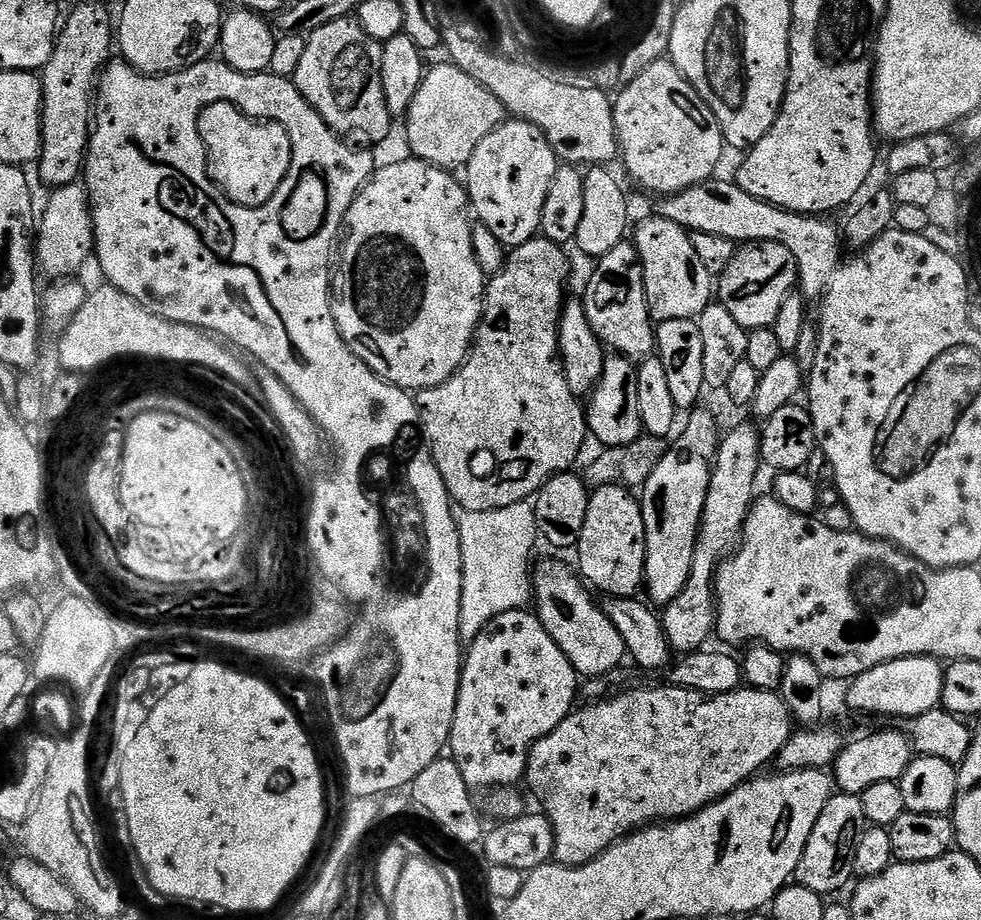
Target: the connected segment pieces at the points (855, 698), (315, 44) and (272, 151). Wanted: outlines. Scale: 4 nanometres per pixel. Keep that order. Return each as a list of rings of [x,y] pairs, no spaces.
[[[907,656],[901,660],[888,660],[866,670],[847,685],[848,704],[856,712],[877,712],[880,716],[911,718],[926,714],[937,707],[942,694],[945,665],[930,656]]]
[[[352,16],[346,18],[338,18],[338,22],[330,22],[330,26],[322,26],[322,30],[311,33],[306,39],[306,51],[302,53],[302,62],[298,65],[294,77],[294,83],[297,90],[302,94],[302,98],[306,98],[306,102],[310,102],[310,106],[314,106],[314,110],[318,110],[318,114],[322,114],[322,118],[326,122],[326,126],[330,126],[337,134],[348,134],[344,132],[357,132],[360,136],[365,136],[368,140],[384,140],[392,132],[392,123],[394,117],[391,110],[386,106],[386,94],[382,94],[382,50],[383,43],[374,38],[370,38],[370,34],[366,34],[366,30],[362,30],[359,20]]]
[[[212,103],[204,108],[199,114],[199,136],[207,150],[208,176],[223,189],[228,199],[244,208],[257,208],[268,202],[285,180],[292,164],[288,131],[272,121],[256,121],[232,103]]]

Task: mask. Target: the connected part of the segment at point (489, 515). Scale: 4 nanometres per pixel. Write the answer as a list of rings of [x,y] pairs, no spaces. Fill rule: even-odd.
[[[523,500],[522,502],[514,502],[514,506],[502,506],[498,510],[482,510],[478,511],[463,511],[457,519],[457,528],[459,530],[460,549],[463,556],[463,590],[462,600],[460,602],[459,610],[459,634],[463,643],[472,643],[478,634],[482,634],[482,630],[486,630],[486,626],[490,622],[494,622],[494,618],[498,618],[498,614],[506,614],[507,612],[518,612],[527,609],[533,603],[534,597],[532,594],[532,577],[534,575],[533,569],[530,565],[533,563],[532,551],[538,545],[538,533],[536,530],[536,519],[534,518],[535,503],[532,500]]]

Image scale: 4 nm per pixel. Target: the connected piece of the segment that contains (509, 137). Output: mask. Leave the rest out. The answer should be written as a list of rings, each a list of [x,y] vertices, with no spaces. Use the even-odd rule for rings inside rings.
[[[505,119],[503,124],[486,134],[482,142],[478,142],[478,150],[474,150],[466,166],[468,203],[475,219],[486,230],[490,230],[490,234],[494,234],[494,238],[498,238],[498,242],[502,242],[508,250],[537,239],[542,222],[542,205],[546,202],[546,190],[550,190],[550,181],[554,178],[557,167],[556,151],[552,149],[550,142],[546,142],[542,130],[525,120]]]

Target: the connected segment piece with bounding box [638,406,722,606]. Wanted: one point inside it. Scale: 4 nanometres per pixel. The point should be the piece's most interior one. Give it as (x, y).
(672, 500)

